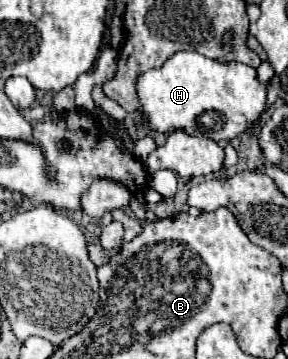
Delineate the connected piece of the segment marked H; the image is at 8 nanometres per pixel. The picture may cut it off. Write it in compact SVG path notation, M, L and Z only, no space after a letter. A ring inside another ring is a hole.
M179 51L159 69L139 73L135 89L143 127L161 135L183 129L187 135L213 141L229 141L241 135L263 113L267 97L267 89L259 83L253 67L243 63L223 65L197 51Z

